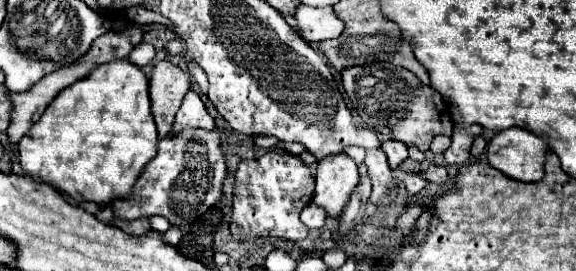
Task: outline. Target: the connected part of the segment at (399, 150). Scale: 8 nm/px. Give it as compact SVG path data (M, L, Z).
M385 141L381 145L381 149L385 151L387 155L387 161L389 161L389 167L395 171L409 155L407 155L407 147L403 147L403 143L395 143L395 141Z

